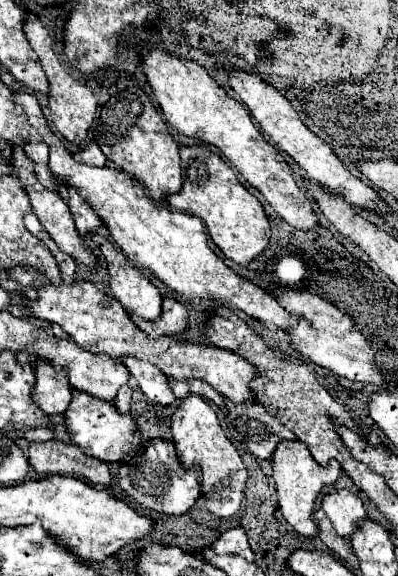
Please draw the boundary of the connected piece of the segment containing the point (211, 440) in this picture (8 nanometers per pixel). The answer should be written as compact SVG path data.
M187 396L171 416L171 432L181 462L185 466L193 466L193 462L201 464L201 476L203 476L201 488L209 512L219 518L229 518L237 514L245 492L247 470L237 450L223 434L215 410L201 396Z

